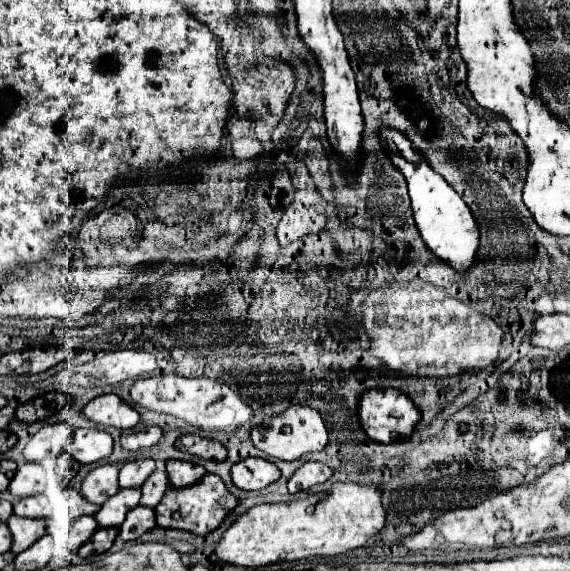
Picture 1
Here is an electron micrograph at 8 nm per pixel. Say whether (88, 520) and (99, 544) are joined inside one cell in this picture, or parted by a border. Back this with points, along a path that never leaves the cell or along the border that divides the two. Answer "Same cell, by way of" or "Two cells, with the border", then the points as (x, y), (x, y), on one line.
Two cells, with the border (77, 551), (81, 548), (82, 544), (85, 544), (90, 538), (92, 538), (93, 533), (95, 533), (95, 531), (98, 531), (100, 526)

